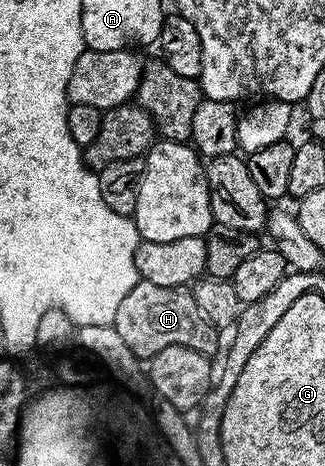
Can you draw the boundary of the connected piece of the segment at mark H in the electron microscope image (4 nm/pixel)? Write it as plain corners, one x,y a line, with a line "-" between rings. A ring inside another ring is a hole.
142,281
133,285
133,289
129,289
129,294
121,300
113,325
117,329
117,333
121,333
125,345
129,345
129,349
133,349
133,353
143,361
150,361
154,355
161,353
161,349
165,349
169,345
185,345
189,349
197,349
201,353
205,353
208,357
214,356
214,351
219,347
220,332
201,313
194,294
182,287
162,287

